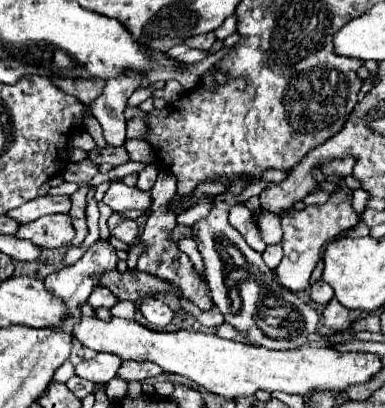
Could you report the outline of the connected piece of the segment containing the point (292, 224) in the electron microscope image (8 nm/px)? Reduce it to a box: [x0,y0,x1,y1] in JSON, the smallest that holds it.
[275,192,357,292]

